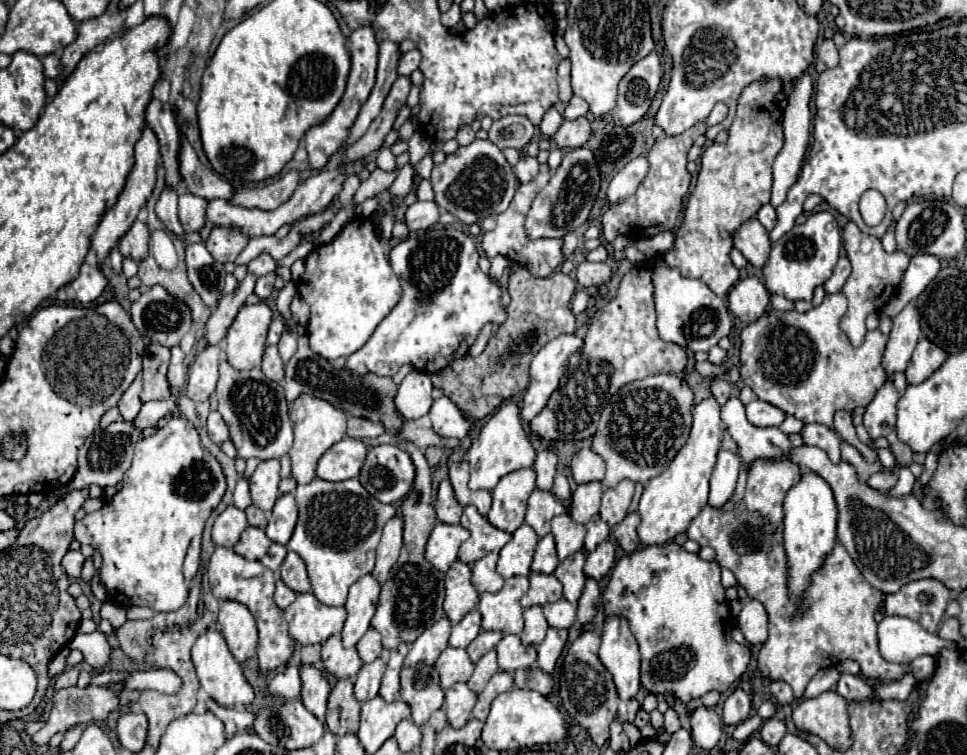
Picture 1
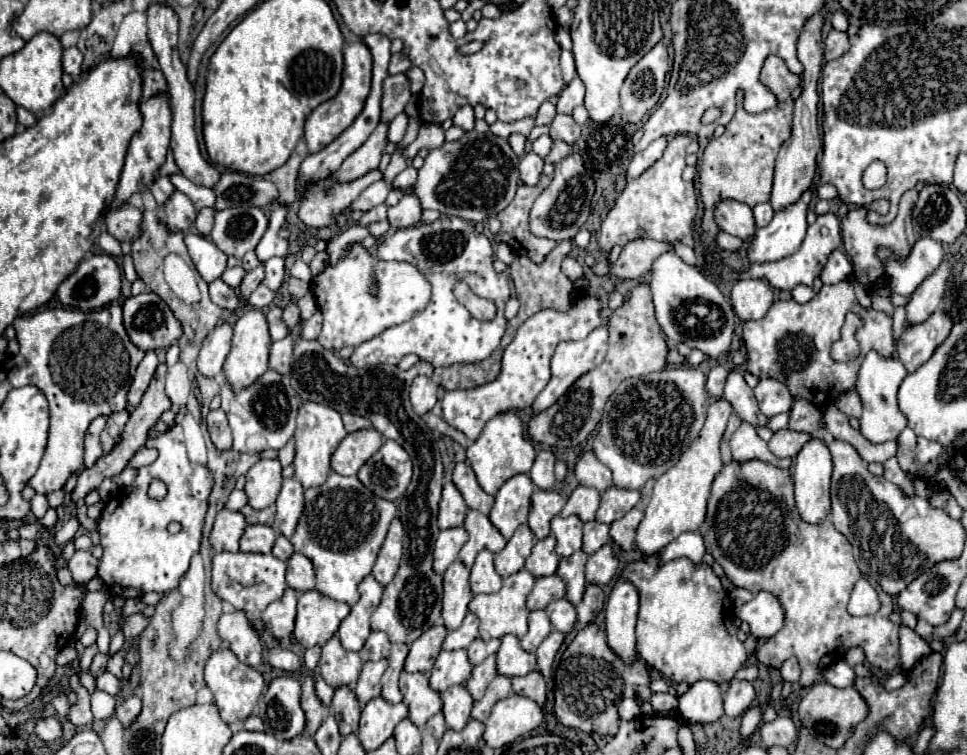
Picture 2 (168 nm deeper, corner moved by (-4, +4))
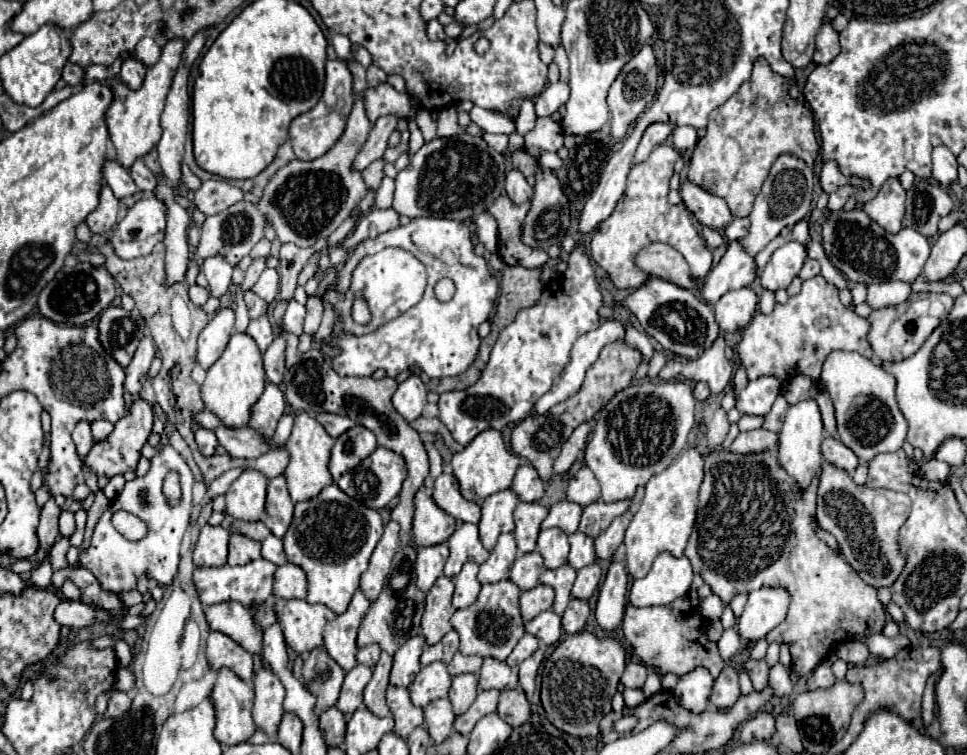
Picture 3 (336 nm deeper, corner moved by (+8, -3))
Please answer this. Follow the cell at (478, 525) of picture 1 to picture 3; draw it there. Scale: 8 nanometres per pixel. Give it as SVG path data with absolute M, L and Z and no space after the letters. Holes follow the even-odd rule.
M461 524L447 540L447 544L451 554L445 564L445 576L449 578L457 576L465 562L483 564L489 558L489 550L481 544L479 530L475 524Z

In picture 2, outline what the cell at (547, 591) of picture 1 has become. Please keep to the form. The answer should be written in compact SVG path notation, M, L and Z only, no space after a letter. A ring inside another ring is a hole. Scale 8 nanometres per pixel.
M549 575L549 577L539 577L535 581L535 587L531 595L527 597L527 607L531 611L545 609L551 601L563 599L565 597L565 583L559 575Z

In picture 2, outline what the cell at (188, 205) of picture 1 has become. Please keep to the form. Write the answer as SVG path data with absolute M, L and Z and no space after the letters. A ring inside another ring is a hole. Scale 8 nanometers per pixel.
M175 191L171 193L171 197L167 199L167 205L159 207L159 221L171 231L171 233L179 233L185 231L193 225L195 221L195 207L189 201L187 195Z

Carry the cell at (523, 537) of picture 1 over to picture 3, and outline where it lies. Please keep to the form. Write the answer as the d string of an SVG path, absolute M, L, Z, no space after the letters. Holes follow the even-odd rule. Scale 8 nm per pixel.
M511 532L499 536L499 542L491 550L491 556L479 568L479 574L477 574L479 582L489 584L489 582L499 582L509 578L509 570L511 570L511 564L515 562L515 556L517 556L515 536Z

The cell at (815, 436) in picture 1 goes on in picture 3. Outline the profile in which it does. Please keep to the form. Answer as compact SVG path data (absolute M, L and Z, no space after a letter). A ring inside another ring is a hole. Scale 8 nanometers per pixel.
M779 396L779 398L775 400L771 412L765 416L763 428L771 430L771 432L781 432L783 420L785 420L785 414L787 414L787 408L789 408L789 402L785 400L785 396Z

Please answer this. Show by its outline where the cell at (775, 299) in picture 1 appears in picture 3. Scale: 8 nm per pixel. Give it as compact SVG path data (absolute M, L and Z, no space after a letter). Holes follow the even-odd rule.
M763 290L763 294L761 294L761 300L759 300L759 310L763 312L763 314L771 314L773 312L773 308L775 308L775 296L771 294L771 292L767 292L767 290Z

